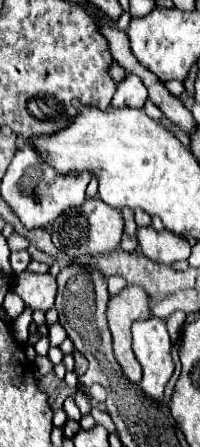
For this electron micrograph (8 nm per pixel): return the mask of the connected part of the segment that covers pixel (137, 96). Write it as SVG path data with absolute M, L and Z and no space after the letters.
M127 75L125 81L117 83L117 93L113 95L111 107L121 109L125 105L135 105L135 107L143 107L147 101L147 89L143 85L143 81L137 75Z

